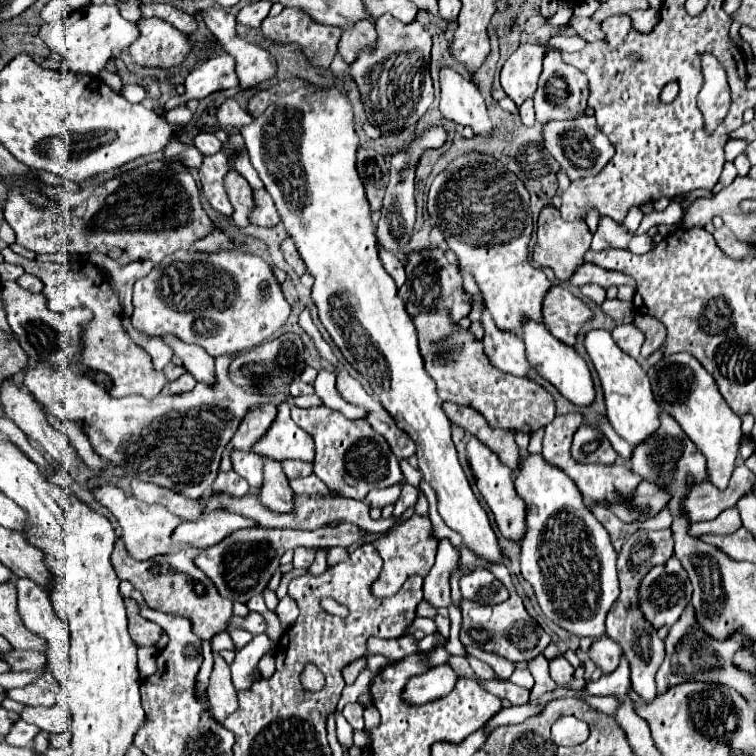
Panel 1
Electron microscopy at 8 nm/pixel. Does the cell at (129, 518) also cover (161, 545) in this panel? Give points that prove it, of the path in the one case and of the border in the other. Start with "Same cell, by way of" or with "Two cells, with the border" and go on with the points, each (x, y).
Same cell, by way of (131, 518)

